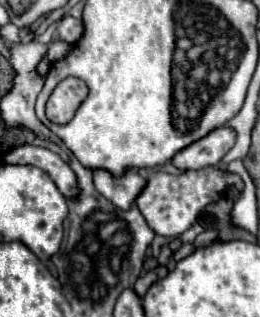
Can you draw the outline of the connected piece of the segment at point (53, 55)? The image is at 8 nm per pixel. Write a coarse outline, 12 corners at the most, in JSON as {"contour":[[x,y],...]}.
{"contour":[[52,42],[48,58],[52,62],[64,58],[70,50],[66,42]]}

